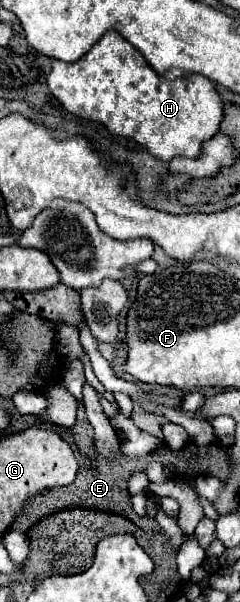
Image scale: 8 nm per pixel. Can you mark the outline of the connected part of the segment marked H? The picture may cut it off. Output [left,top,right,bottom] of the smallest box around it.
[48,31,222,167]

